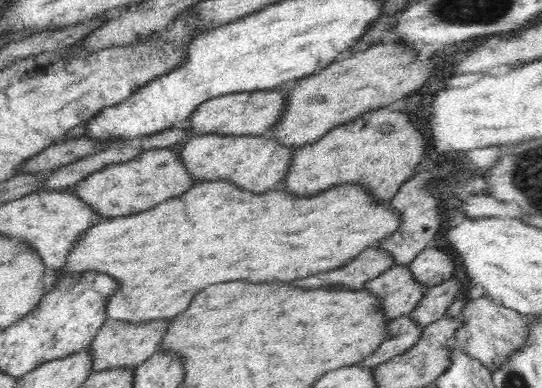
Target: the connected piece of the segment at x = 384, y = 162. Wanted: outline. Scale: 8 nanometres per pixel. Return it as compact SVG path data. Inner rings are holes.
M387 106L363 113L362 116L356 117L356 120L332 129L319 141L298 148L279 188L287 193L306 197L328 191L339 184L356 184L369 191L379 203L388 204L397 195L400 187L420 171L421 166L426 165L431 143L422 135L424 128L420 124L416 116L412 117L407 112L390 111Z

